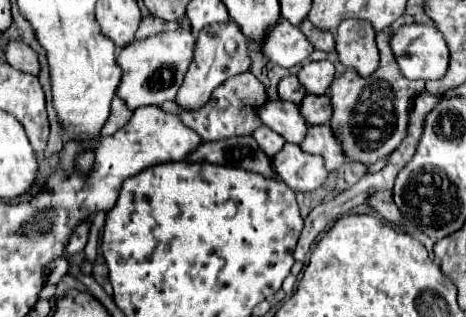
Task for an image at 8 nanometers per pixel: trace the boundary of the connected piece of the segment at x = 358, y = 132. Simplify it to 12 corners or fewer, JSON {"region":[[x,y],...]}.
{"region":[[390,31],[380,67],[328,89],[348,161],[372,165],[406,137],[414,97]]}

